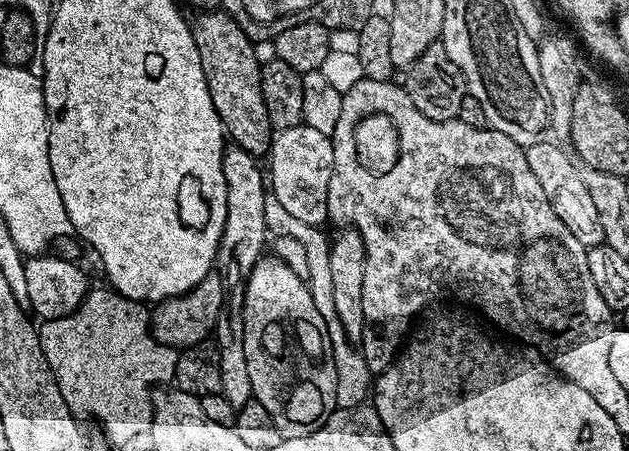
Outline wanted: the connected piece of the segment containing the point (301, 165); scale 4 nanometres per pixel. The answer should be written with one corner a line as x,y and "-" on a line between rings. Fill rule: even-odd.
303,123
279,130
272,138
268,163
270,191
278,203
282,203
282,207
286,207
286,211
290,211
290,215
295,215
301,223
323,226
329,220
328,192
330,175
334,171
332,138

